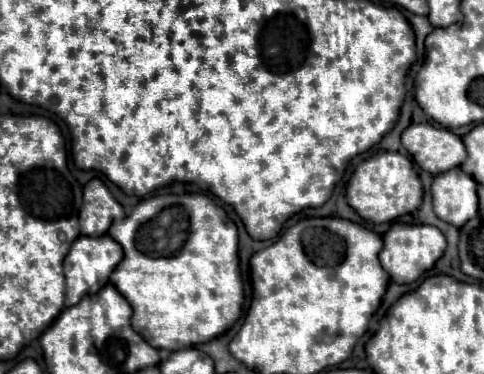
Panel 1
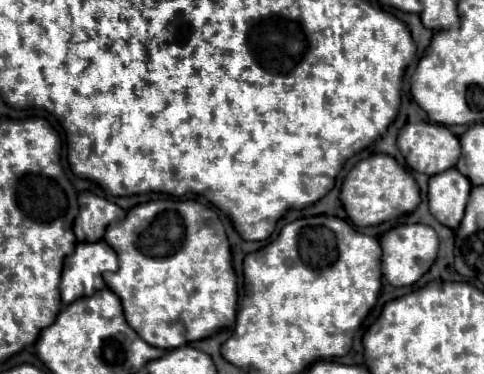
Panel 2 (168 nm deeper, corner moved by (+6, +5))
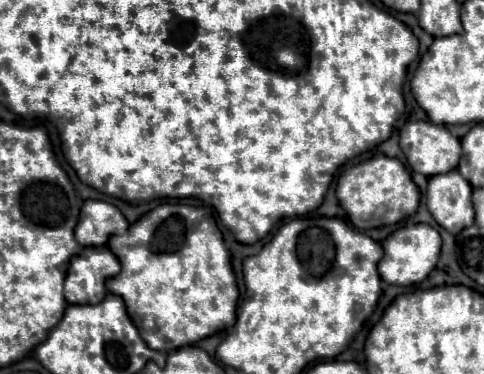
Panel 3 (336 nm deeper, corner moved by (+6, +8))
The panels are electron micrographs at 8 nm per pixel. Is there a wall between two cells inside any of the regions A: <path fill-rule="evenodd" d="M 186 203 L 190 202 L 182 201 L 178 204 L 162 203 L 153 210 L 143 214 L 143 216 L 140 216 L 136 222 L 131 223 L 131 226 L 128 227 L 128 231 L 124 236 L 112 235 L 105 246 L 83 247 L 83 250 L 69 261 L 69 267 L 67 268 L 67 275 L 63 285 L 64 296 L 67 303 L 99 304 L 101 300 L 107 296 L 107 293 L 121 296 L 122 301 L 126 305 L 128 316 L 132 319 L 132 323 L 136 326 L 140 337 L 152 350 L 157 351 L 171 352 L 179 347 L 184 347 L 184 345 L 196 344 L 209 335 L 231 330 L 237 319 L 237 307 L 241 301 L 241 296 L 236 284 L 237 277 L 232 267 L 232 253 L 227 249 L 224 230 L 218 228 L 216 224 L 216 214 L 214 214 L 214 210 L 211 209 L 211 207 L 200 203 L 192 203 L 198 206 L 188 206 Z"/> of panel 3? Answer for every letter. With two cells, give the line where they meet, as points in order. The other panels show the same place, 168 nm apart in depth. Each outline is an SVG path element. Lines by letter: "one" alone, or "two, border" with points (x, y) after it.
A: two, border (107, 245), (120, 266), (118, 273), (105, 280), (107, 292)

